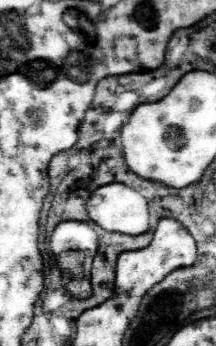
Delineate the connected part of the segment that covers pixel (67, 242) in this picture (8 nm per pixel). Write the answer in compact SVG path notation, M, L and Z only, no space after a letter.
M67 220L53 230L49 246L55 256L59 256L63 250L81 250L87 254L87 266L89 266L97 252L97 234L85 222Z

